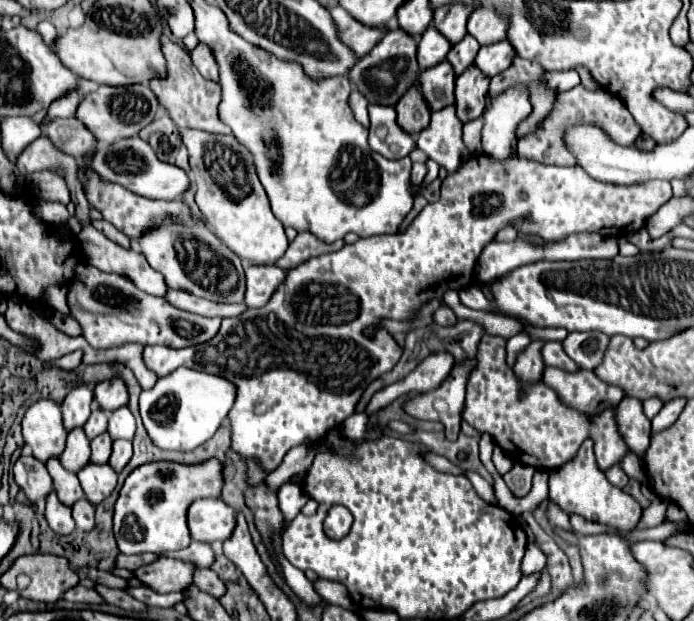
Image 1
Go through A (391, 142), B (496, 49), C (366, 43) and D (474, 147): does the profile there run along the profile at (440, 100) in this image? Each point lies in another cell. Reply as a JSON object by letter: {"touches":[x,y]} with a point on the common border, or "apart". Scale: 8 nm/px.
{"A":"apart","B":"apart","C":"apart","D":"apart"}

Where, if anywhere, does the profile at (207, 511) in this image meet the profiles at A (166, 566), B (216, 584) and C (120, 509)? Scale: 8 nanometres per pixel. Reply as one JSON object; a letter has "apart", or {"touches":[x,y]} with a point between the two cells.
{"A":"apart","B":"apart","C":{"touches":[187,510]}}

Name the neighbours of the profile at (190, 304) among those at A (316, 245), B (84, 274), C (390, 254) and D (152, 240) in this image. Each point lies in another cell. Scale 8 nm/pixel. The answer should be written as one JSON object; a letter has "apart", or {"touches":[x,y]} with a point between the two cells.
{"A":"apart","B":{"touches":[189,311]},"C":{"touches":[236,315]},"D":{"touches":[204,297]}}

